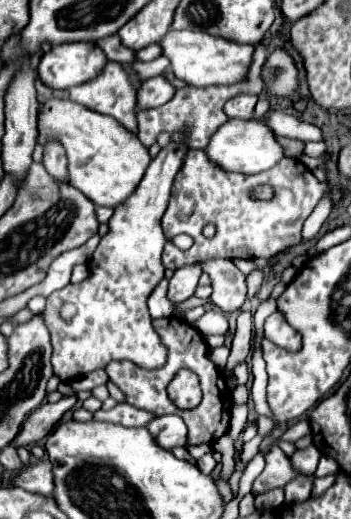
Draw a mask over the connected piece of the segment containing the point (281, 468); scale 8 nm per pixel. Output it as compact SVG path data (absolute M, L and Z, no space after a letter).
M276 446L266 454L266 468L252 484L252 494L262 494L278 486L286 486L292 478L296 478L298 472L292 468L290 458Z

